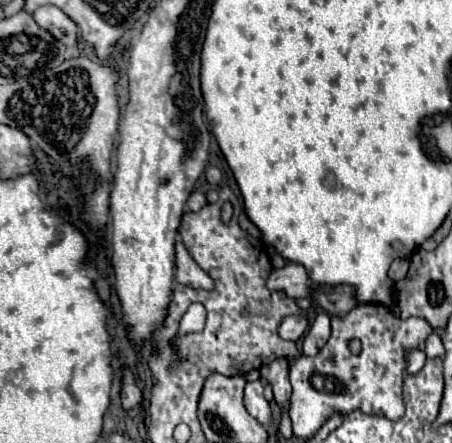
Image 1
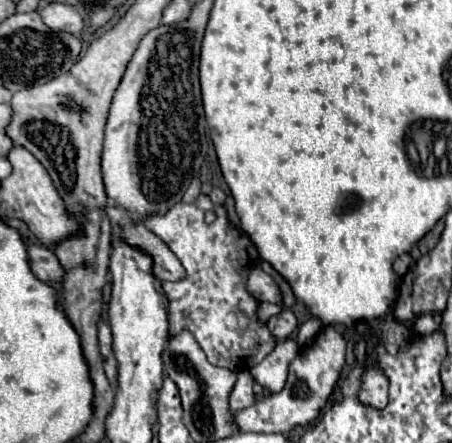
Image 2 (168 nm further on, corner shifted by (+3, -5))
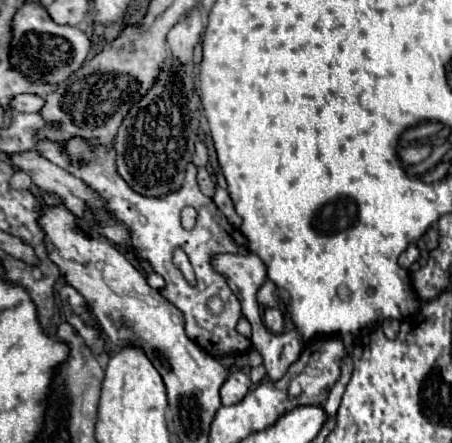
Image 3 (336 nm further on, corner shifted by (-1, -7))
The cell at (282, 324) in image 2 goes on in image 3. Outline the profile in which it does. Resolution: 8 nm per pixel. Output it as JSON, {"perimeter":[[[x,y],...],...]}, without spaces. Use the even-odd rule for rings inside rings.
{"perimeter":[[[266,308],[264,310],[264,324],[270,332],[284,332],[284,314],[278,308]]]}

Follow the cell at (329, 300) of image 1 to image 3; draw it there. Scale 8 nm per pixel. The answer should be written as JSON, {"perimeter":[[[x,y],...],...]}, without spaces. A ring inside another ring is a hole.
{"perimeter":[[[266,280],[264,286],[258,290],[258,302],[266,308],[278,308],[278,298],[276,298],[276,284],[272,280]]]}

